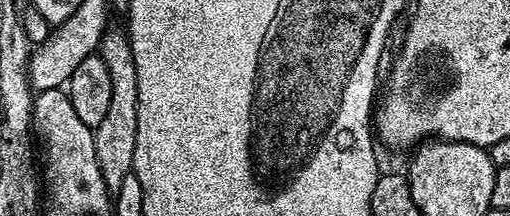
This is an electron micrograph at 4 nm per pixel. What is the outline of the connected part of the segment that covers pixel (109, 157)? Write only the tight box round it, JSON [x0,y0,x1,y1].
[93,25,138,192]

